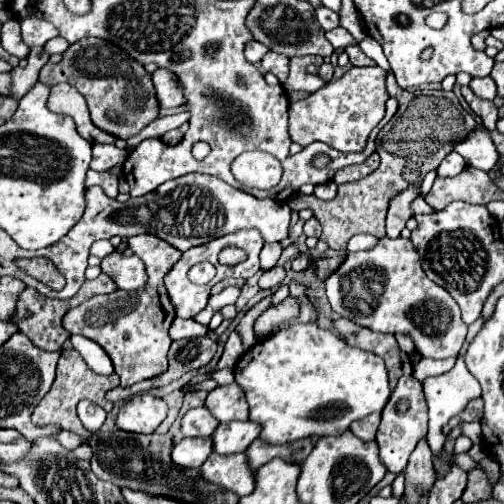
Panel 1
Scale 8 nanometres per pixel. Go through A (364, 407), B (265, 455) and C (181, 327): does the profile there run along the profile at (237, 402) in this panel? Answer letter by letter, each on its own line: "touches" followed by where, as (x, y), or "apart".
A: touches (244, 397)
B: apart
C: apart

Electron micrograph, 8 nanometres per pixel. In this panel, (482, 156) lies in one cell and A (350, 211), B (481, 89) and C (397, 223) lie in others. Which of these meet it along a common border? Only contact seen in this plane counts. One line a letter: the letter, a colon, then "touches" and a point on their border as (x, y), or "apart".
A: touches (464, 139)
B: apart
C: apart

